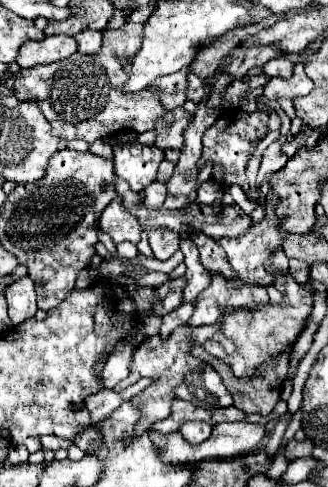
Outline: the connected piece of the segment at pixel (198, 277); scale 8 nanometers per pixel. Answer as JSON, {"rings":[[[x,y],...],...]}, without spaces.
{"rings":[[[188,230],[182,232],[182,242],[180,242],[180,250],[184,252],[184,264],[186,264],[186,288],[184,288],[184,302],[196,304],[198,294],[202,290],[206,290],[210,286],[210,272],[206,268],[202,268],[202,262],[198,260],[198,248],[194,248],[194,244],[190,244],[188,240]]]}

